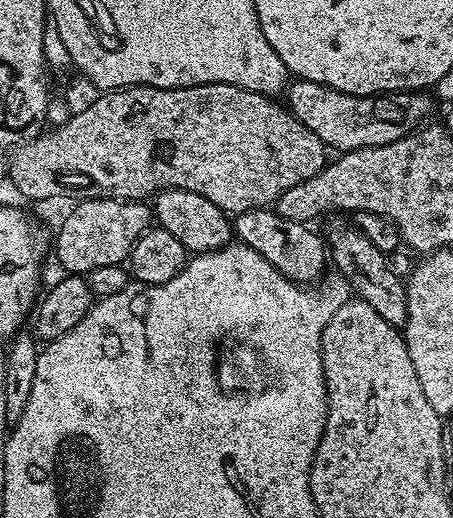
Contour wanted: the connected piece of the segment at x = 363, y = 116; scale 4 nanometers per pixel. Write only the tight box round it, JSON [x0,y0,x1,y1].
[285,78,431,153]

